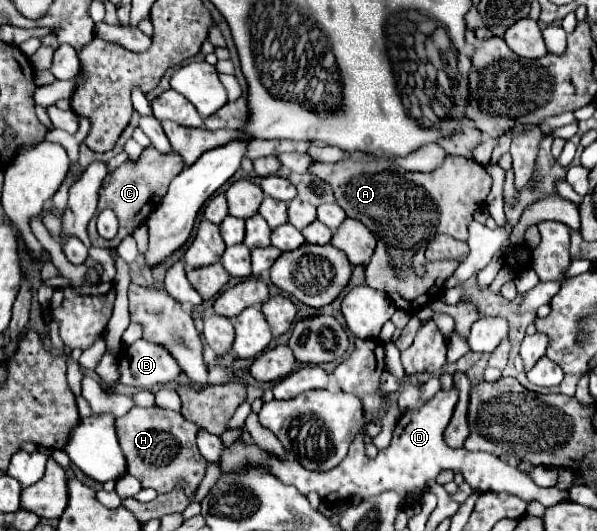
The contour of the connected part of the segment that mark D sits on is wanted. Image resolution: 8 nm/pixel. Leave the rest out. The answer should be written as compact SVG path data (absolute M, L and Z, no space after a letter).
M452 388L450 392L434 394L420 408L406 412L402 422L398 422L398 426L394 430L390 446L386 450L380 450L374 460L366 458L364 442L362 442L366 434L360 432L356 436L354 444L350 444L350 452L348 452L346 460L340 464L340 468L334 468L330 472L310 472L310 470L302 468L296 460L278 460L274 456L266 456L254 444L234 442L232 448L224 448L224 444L218 436L212 436L212 434L202 432L202 430L198 434L198 448L210 464L218 462L224 472L230 472L230 468L242 468L242 464L266 464L266 468L270 468L274 472L274 476L278 476L284 484L294 484L302 494L318 492L322 500L328 500L328 504L336 504L340 500L354 498L354 496L360 496L360 498L376 496L378 492L384 492L388 488L402 492L402 498L406 498L410 502L414 492L422 490L424 482L430 478L436 478L442 470L454 470L454 472L460 470L465 481L472 488L482 490L482 492L510 492L522 500L538 500L546 508L552 504L560 504L562 500L564 502L570 500L568 490L540 488L534 484L534 480L530 480L530 476L518 472L518 468L514 468L514 466L508 466L506 462L502 462L494 454L468 452L464 448L450 450L444 444L442 434L444 434L450 418L452 418L456 402L458 402L458 390Z

